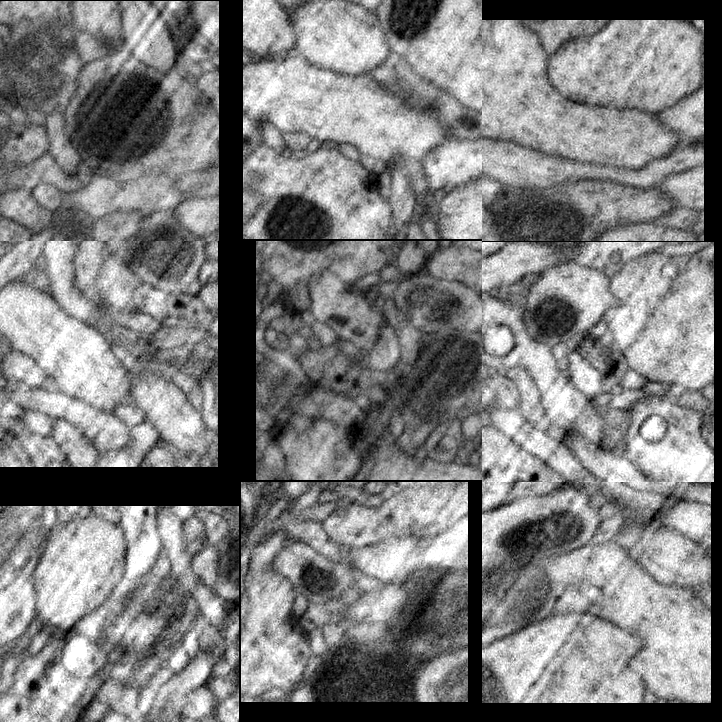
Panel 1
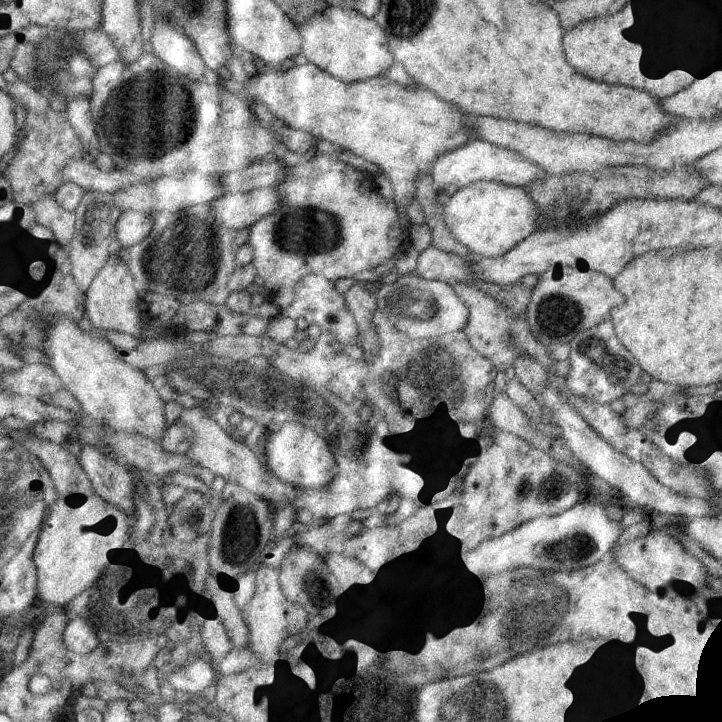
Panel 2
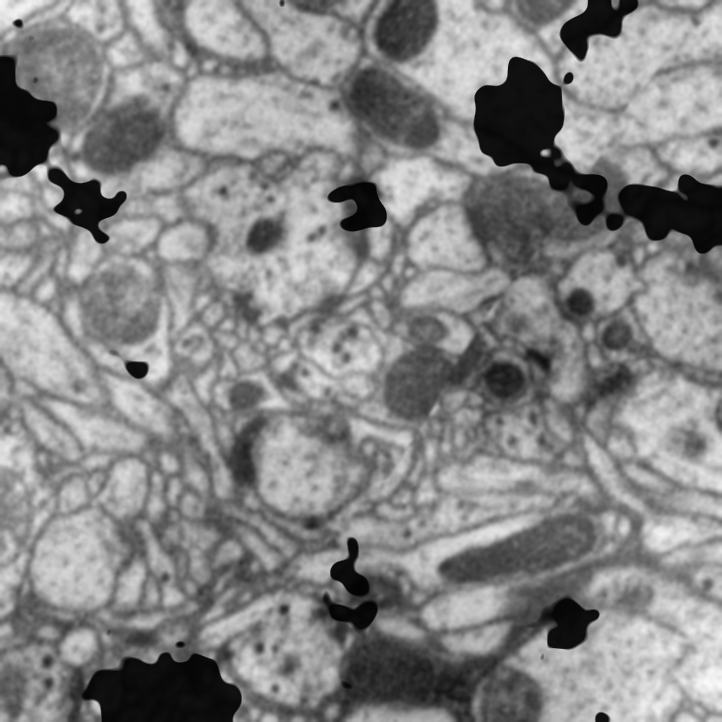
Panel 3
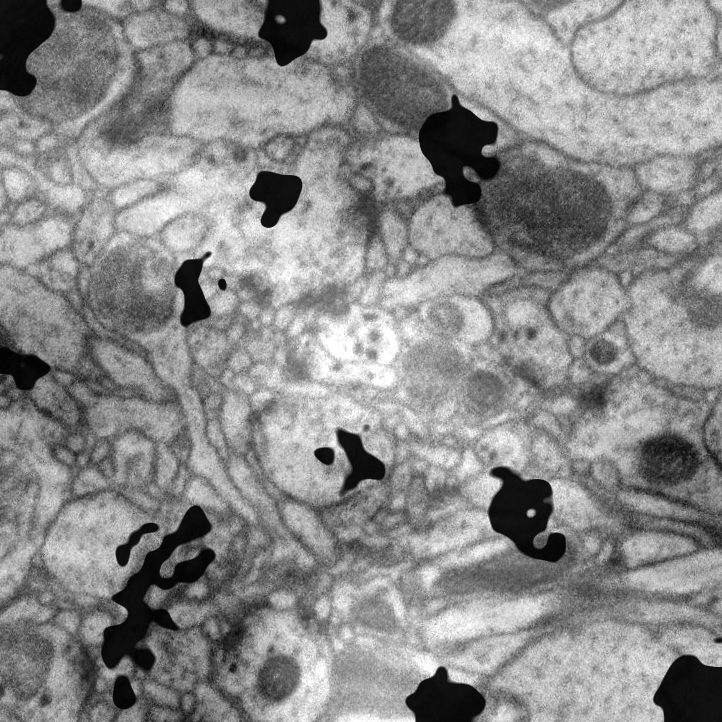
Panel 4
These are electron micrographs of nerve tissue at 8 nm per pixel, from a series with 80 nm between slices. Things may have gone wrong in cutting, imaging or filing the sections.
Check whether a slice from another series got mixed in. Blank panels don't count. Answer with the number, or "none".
none

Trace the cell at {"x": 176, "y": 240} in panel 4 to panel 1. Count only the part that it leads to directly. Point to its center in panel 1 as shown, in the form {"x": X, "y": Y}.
{"x": 200, "y": 216}

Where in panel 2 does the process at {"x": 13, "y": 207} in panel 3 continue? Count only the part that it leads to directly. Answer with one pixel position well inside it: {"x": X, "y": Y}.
{"x": 48, "y": 212}

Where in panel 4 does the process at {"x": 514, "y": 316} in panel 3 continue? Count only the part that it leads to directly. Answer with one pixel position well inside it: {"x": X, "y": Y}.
{"x": 524, "y": 335}

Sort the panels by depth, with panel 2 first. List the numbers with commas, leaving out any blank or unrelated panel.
2, 1, 3, 4

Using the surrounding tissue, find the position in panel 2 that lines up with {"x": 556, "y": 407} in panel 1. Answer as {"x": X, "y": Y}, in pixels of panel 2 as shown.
{"x": 564, "y": 406}

